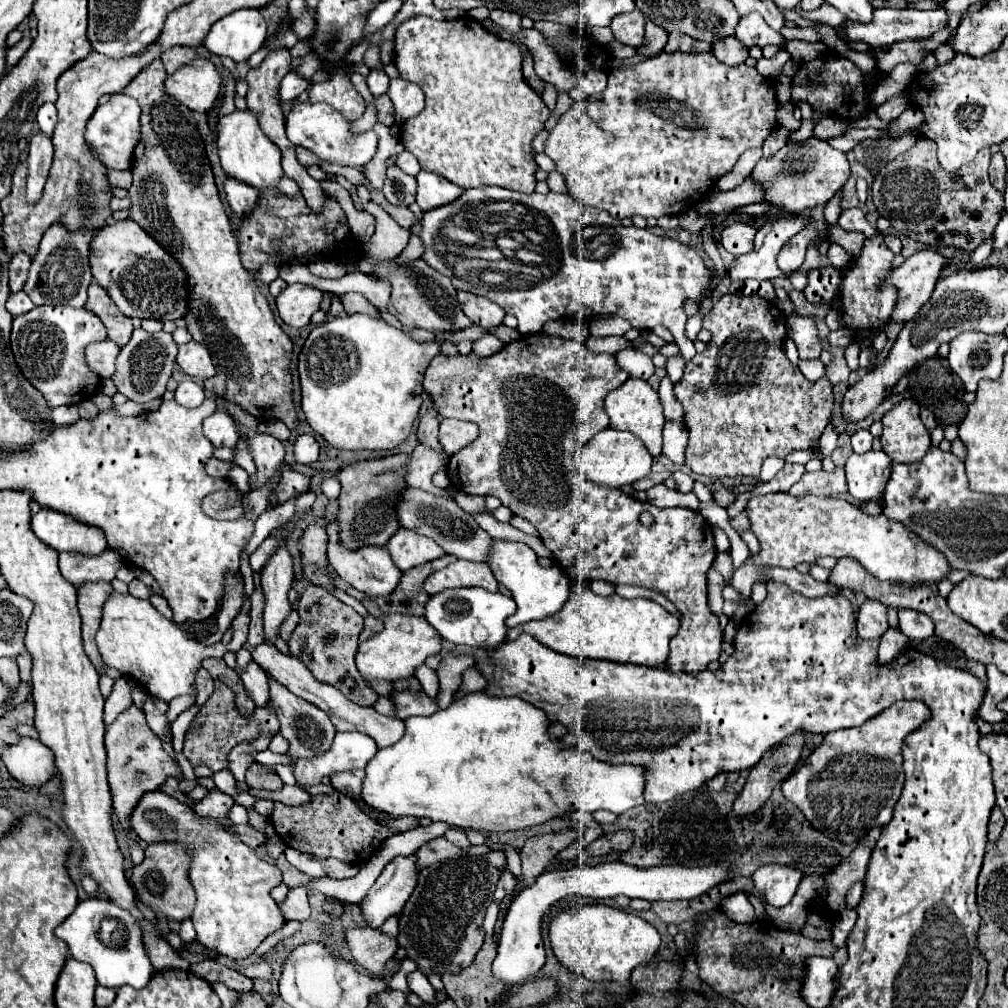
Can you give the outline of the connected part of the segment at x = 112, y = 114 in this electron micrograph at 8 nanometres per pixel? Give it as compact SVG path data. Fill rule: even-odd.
M113 94L107 104L97 106L95 114L87 122L85 142L91 152L99 154L99 160L113 170L129 170L133 162L133 150L139 144L141 130L139 130L139 104L137 100L125 94Z

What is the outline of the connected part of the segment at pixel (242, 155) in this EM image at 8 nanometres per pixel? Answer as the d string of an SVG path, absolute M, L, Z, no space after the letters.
M235 108L231 114L225 114L219 118L217 148L219 148L221 166L231 178L251 184L259 192L263 192L263 190L277 192L277 182L283 176L281 154L279 154L279 148L259 128L259 120L257 120L257 114L253 114L253 110Z

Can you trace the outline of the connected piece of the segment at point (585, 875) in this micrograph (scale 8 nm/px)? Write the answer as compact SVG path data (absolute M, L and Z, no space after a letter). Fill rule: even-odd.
M621 860L601 862L595 866L575 866L569 870L547 872L541 874L533 884L525 886L511 902L503 930L499 938L497 958L493 962L493 974L505 986L517 986L525 980L537 976L541 966L545 964L545 946L541 938L541 918L543 914L565 896L587 896L595 900L627 896L627 898L643 898L643 900L691 900L707 892L709 888L727 880L731 862L711 862L705 866L679 866L679 864L661 864L651 868L637 868L633 864L625 864Z

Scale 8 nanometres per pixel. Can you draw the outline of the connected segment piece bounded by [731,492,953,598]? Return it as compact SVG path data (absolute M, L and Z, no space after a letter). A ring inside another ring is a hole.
M785 492L765 494L749 500L747 514L751 518L751 532L761 544L761 552L757 556L749 556L745 564L731 576L731 586L745 598L751 596L751 586L755 580L767 582L767 578L759 572L761 566L795 568L801 562L815 564L815 558L819 556L849 556L861 562L861 566L879 580L907 584L941 582L953 570L943 552L927 544L901 522L889 520L885 514L871 516L841 498L795 498Z

